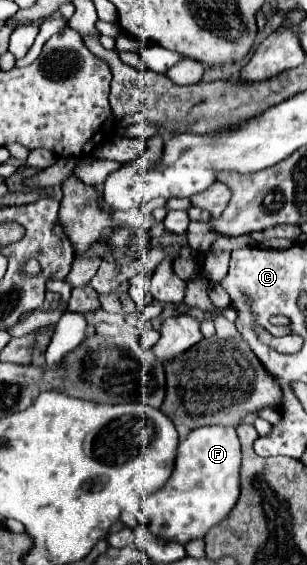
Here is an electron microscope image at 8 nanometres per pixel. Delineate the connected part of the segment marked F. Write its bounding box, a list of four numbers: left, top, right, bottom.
[142,426,240,544]

